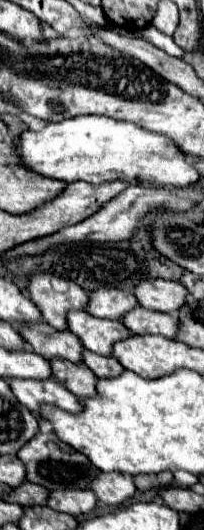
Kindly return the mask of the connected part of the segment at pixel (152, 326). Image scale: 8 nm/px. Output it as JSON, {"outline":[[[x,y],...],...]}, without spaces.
{"outline":[[[141,305],[133,307],[121,317],[121,323],[137,335],[163,335],[167,339],[173,339],[177,333],[177,317],[175,315],[165,315],[159,311],[149,311]]]}

